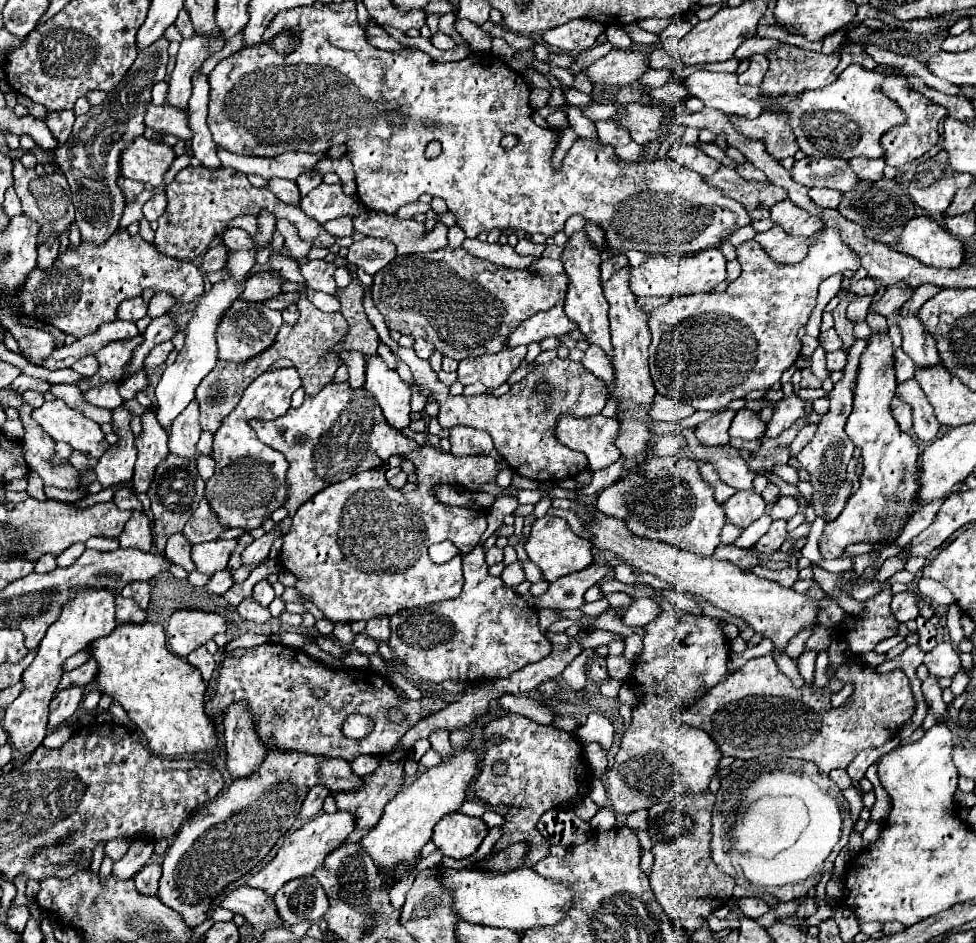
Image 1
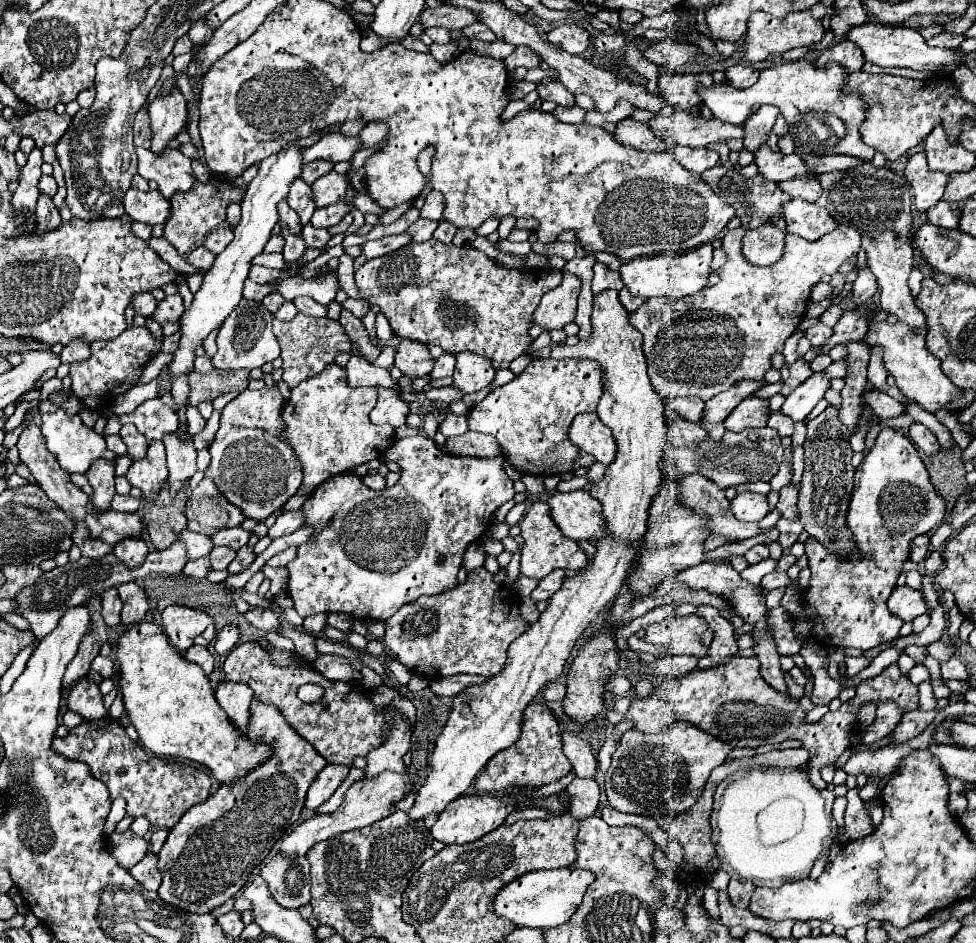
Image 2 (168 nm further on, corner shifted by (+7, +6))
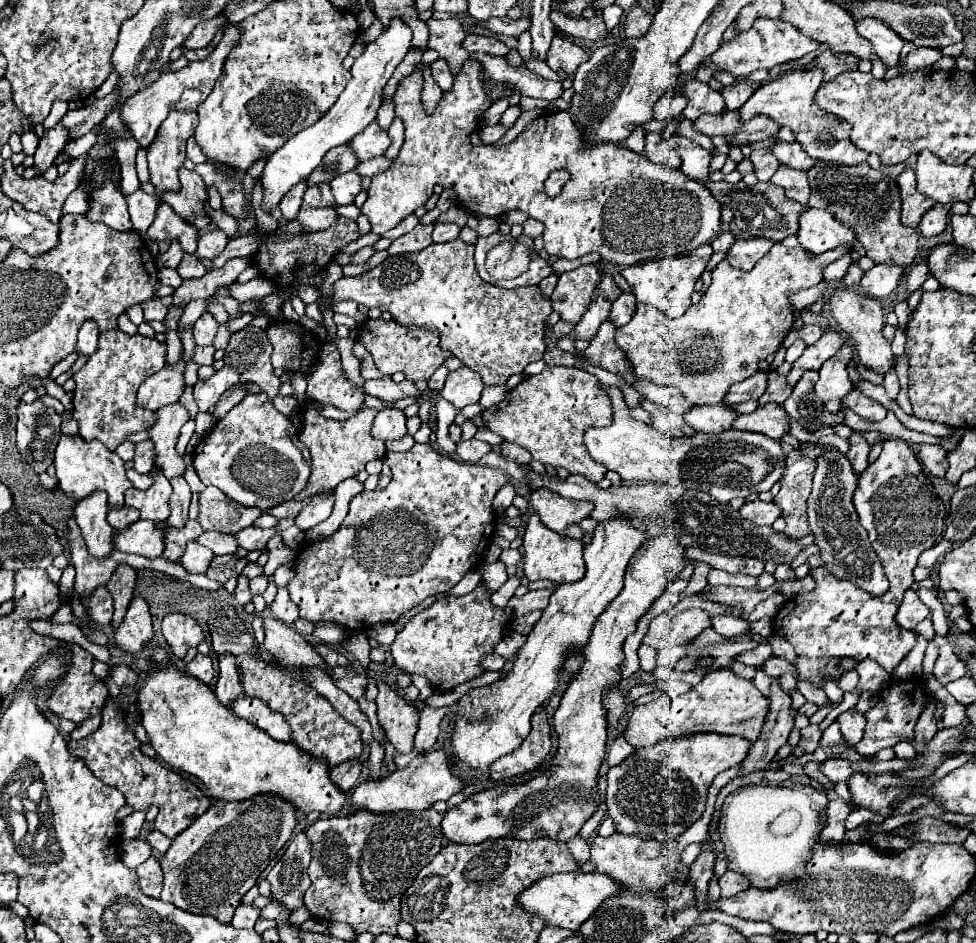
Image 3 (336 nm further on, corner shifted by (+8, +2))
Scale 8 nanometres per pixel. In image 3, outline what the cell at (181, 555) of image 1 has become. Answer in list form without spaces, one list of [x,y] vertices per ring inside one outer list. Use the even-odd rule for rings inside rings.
[[[205,531],[197,543],[203,543],[205,547],[211,547],[215,555],[227,555],[227,553],[237,553],[239,545],[235,535],[231,533],[219,533],[219,531]]]

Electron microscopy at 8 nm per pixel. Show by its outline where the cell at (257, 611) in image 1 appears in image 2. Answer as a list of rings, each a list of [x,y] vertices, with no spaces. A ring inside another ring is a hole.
[[[252,607],[250,611],[242,613],[248,623],[252,623],[258,629],[264,631],[276,631],[278,629],[278,615],[274,609],[262,609],[262,607]]]

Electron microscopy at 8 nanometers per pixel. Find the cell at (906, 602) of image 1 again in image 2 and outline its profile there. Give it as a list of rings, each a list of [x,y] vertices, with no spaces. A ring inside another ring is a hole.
[[[908,585],[904,587],[896,587],[888,599],[888,609],[892,615],[900,617],[902,621],[912,621],[918,615],[926,613],[926,601],[922,597],[922,591],[916,591]]]

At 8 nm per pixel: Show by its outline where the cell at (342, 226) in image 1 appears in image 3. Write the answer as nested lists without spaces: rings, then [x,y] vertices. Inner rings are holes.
[[[303,205],[295,219],[301,221],[303,231],[311,233],[311,231],[321,231],[327,225],[331,225],[335,221],[335,217],[337,217],[335,209],[311,209],[311,207]]]

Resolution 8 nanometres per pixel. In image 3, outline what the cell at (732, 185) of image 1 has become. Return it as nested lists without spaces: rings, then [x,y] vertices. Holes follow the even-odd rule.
[[[721,181],[721,183],[709,183],[707,187],[721,205],[727,205],[733,211],[735,227],[747,233],[749,237],[765,237],[771,241],[783,241],[789,235],[797,235],[799,215],[809,209],[807,205],[787,199],[783,187],[777,187],[773,183],[757,183],[749,187],[743,181],[741,183]],[[795,219],[797,219],[797,225],[795,225]]]

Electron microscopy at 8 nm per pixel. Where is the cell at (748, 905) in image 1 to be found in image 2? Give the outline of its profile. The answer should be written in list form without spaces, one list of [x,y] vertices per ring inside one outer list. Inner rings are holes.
[[[732,879],[730,885],[728,885],[728,897],[732,901],[734,907],[738,909],[746,909],[748,903],[750,903],[750,897],[752,897],[752,891],[754,891],[754,885],[750,881],[736,881]]]

